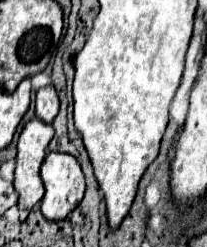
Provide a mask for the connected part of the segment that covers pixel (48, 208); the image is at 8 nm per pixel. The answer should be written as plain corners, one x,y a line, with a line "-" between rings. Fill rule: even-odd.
49,153
41,165
45,183
45,197
41,199
41,213
47,221
65,219
83,199
85,175
73,155

